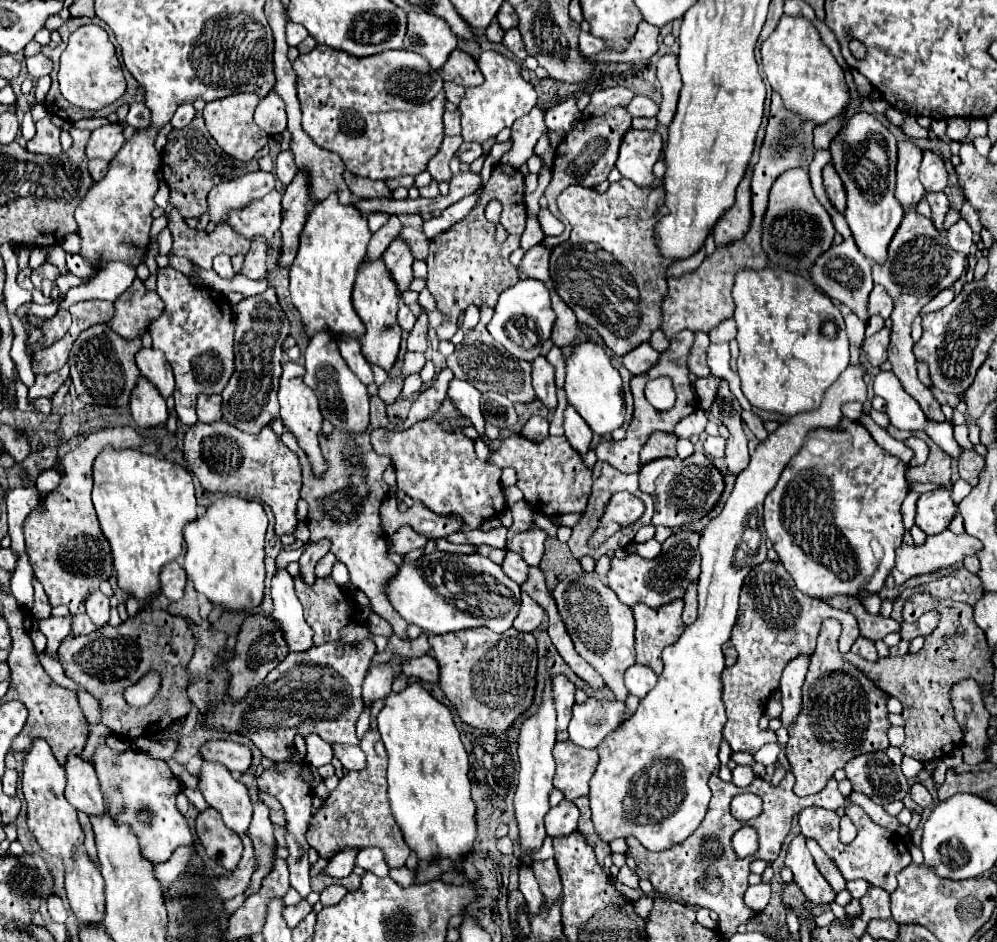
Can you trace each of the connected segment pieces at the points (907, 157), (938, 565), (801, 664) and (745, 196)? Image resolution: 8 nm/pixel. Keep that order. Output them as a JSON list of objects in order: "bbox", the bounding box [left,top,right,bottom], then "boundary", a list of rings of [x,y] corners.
[{"bbox":[897,140,925,206],"boundary":[[[911,140],[899,142],[899,162],[897,162],[897,200],[903,206],[913,206],[923,198],[925,188],[919,182],[919,164],[923,150]]]},{"bbox":[891,530,981,584],"boundary":[[[943,530],[935,536],[927,536],[925,544],[917,546],[917,544],[901,544],[895,552],[897,552],[897,560],[895,560],[895,568],[891,570],[891,576],[895,578],[895,584],[903,584],[905,580],[909,580],[911,576],[919,576],[919,574],[929,574],[935,570],[945,570],[949,566],[961,564],[961,560],[965,556],[973,556],[977,550],[981,548],[981,544],[977,544],[977,540],[973,540],[969,534],[953,534],[951,530]]]},{"bbox":[779,656,811,728],"boundary":[[[797,656],[783,670],[781,688],[779,688],[781,704],[783,704],[783,712],[781,712],[783,728],[789,728],[797,712],[801,710],[801,686],[809,668],[809,658],[811,656]]]},{"bbox":[713,176,751,246],"boundary":[[[745,176],[741,180],[741,184],[737,186],[735,204],[717,220],[717,224],[713,228],[717,246],[723,246],[729,240],[739,240],[741,236],[745,236],[745,232],[749,228],[749,220],[751,220],[749,204],[751,204],[751,192],[749,192],[749,178]]]}]

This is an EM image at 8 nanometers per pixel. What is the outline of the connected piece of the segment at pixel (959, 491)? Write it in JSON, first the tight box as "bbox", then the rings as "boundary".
{"bbox":[951,480,971,504],"boundary":[[[957,480],[957,482],[953,484],[953,488],[951,488],[951,494],[953,494],[955,504],[959,504],[969,492],[971,492],[971,486],[969,486],[965,480]]]}

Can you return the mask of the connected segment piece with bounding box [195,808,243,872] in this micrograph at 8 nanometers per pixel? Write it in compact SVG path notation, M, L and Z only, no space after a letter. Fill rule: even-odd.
M209 808L207 812L197 816L195 828L201 844L205 846L207 856L213 858L217 864L221 864L229 872L237 870L243 854L243 844L239 834L235 834L223 824L221 814Z

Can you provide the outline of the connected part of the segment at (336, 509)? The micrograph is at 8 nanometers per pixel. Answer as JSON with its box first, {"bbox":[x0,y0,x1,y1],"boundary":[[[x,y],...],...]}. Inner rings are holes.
{"bbox":[281,368,453,640],"boundary":[[[449,368],[441,370],[437,374],[437,380],[415,398],[413,408],[410,408],[406,420],[399,426],[389,424],[389,420],[385,416],[383,400],[379,396],[371,396],[369,398],[371,400],[371,422],[363,432],[345,432],[341,428],[333,428],[333,432],[329,436],[325,436],[321,432],[319,446],[327,460],[327,470],[321,478],[317,478],[313,474],[313,470],[309,466],[309,458],[303,452],[303,448],[297,444],[297,438],[293,436],[293,432],[287,430],[281,434],[281,440],[299,456],[301,466],[303,466],[301,498],[309,504],[307,526],[311,530],[311,540],[321,540],[321,538],[331,540],[331,552],[349,568],[351,584],[367,594],[367,598],[371,600],[371,608],[381,618],[385,618],[393,626],[395,636],[399,636],[403,640],[407,640],[407,634],[405,634],[407,624],[405,624],[405,620],[401,620],[401,616],[397,616],[397,612],[393,612],[393,606],[389,604],[389,600],[385,600],[385,594],[383,594],[385,580],[389,576],[393,576],[393,572],[397,572],[397,564],[389,560],[387,534],[385,534],[385,530],[381,526],[381,518],[379,518],[379,508],[389,492],[381,474],[391,464],[391,460],[385,456],[377,456],[373,452],[373,448],[369,444],[369,434],[373,428],[404,431],[417,424],[419,420],[431,416],[437,410],[437,406],[445,400],[451,380],[453,380],[453,372]]]}

